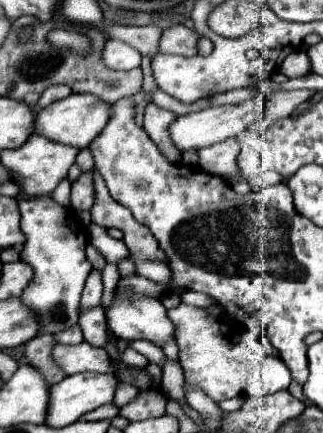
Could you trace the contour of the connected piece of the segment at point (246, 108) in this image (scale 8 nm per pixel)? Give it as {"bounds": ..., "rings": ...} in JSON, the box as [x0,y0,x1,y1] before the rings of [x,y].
{"bounds":[170,95,266,151],"rings":[[[258,95],[254,99],[246,99],[244,103],[238,105],[228,105],[228,107],[208,107],[196,113],[188,113],[184,117],[178,117],[172,125],[170,125],[170,137],[174,141],[174,145],[180,151],[188,151],[188,149],[200,149],[206,145],[214,145],[220,143],[228,137],[238,137],[250,123],[260,121],[264,117],[264,103],[266,97]]]}

